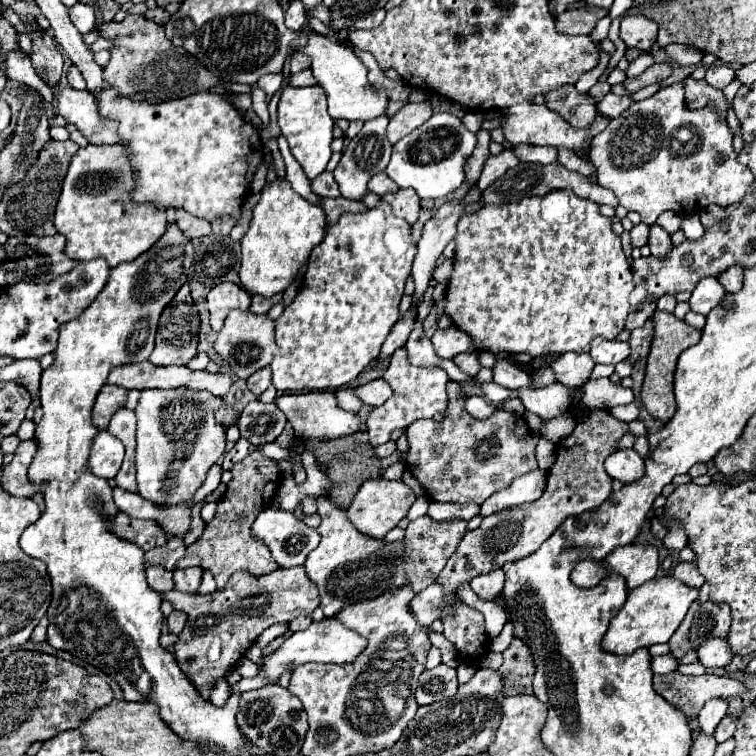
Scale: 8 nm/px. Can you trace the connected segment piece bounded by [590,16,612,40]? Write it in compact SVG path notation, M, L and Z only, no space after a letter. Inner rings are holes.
M605 16L598 22L598 26L592 30L590 36L592 36L594 40L604 40L604 38L608 36L608 28L610 28L611 22L610 16Z

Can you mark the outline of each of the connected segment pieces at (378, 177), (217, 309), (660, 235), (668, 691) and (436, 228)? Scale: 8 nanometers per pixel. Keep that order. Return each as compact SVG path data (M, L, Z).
M380 172L380 174L374 174L374 176L370 178L368 190L374 192L374 194L378 194L378 196L384 196L384 194L388 194L388 192L396 192L398 186L394 186L394 182L392 182L384 172Z
M222 282L214 286L208 294L208 310L210 310L210 324L218 332L222 330L222 324L230 310L248 310L252 304L250 294L242 290L234 282Z
M658 224L650 226L650 240L648 240L648 246L652 250L652 254L656 258L666 258L670 252L672 252L672 240L670 240L670 234L666 230L662 230Z
M678 670L662 676L654 676L654 690L680 708L680 698L684 698L682 710L688 716L696 716L702 706L710 698L732 698L744 692L744 684L734 678L716 676L716 674L702 674L702 676L684 676Z
M446 202L442 204L436 214L424 224L424 234L418 242L418 254L414 260L412 276L416 282L414 296L422 296L432 280L432 272L436 266L436 260L440 258L444 246L454 238L456 234L456 222L464 212L464 204L460 202Z

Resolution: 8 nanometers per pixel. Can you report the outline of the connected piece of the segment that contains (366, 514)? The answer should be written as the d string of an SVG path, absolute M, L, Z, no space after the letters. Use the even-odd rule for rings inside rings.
M384 478L366 480L360 492L356 494L352 506L348 508L348 518L362 534L368 534L372 538L384 538L388 530L392 530L394 526L398 526L402 518L406 518L414 500L416 500L414 492L402 480L384 480Z

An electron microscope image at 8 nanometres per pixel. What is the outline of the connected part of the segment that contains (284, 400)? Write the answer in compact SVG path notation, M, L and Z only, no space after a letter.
M318 392L318 394L282 394L274 400L274 404L286 414L288 422L294 426L296 438L338 438L360 430L360 418L346 410L340 410L336 404L334 392Z

